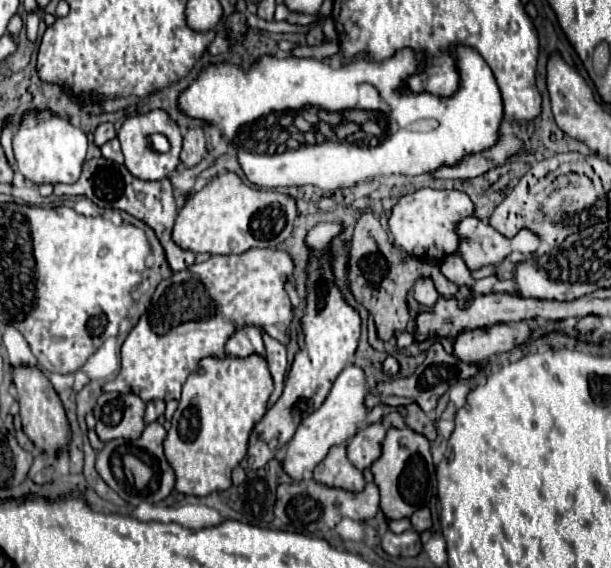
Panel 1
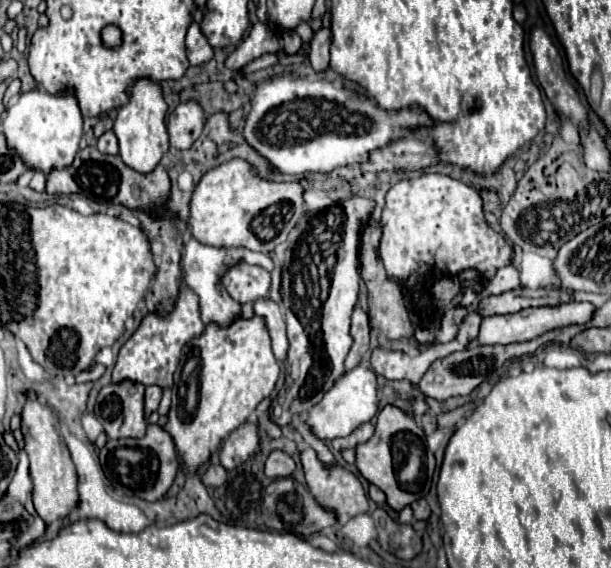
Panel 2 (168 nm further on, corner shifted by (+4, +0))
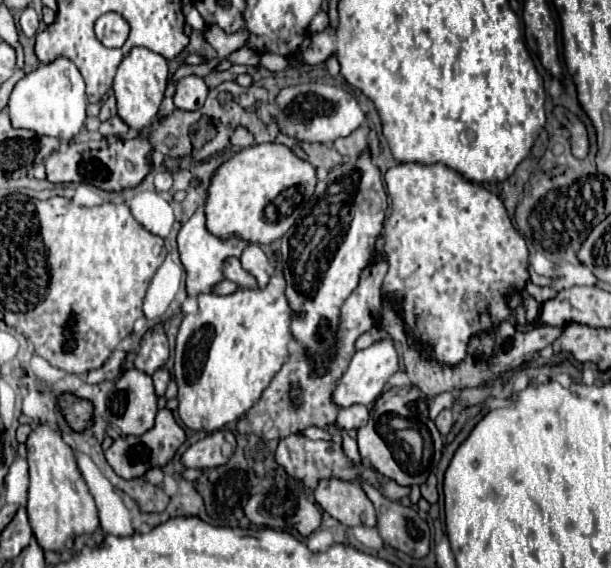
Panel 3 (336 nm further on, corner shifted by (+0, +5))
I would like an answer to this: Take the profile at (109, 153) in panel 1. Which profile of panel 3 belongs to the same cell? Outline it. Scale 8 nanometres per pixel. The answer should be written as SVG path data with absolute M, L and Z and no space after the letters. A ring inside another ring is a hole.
M114 116L114 118L106 120L106 122L102 122L102 126L100 126L100 134L102 134L104 138L108 138L108 136L126 138L126 134L128 134L128 126L126 126L118 116Z

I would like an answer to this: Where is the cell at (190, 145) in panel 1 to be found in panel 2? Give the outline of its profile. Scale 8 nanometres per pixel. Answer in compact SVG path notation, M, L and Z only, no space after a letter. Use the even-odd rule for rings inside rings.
M190 99L180 103L170 115L168 115L168 135L170 145L176 149L186 149L198 135L202 133L204 125L204 111L198 101Z

